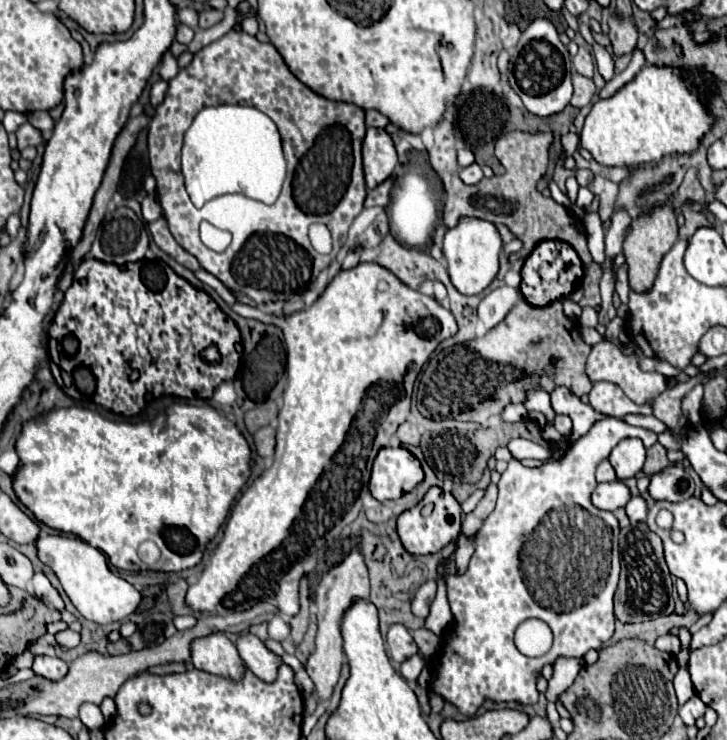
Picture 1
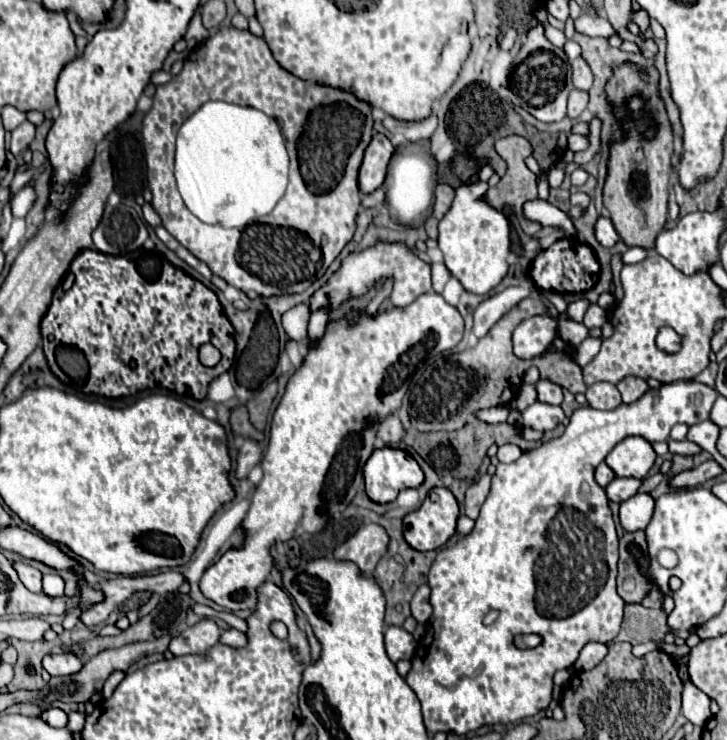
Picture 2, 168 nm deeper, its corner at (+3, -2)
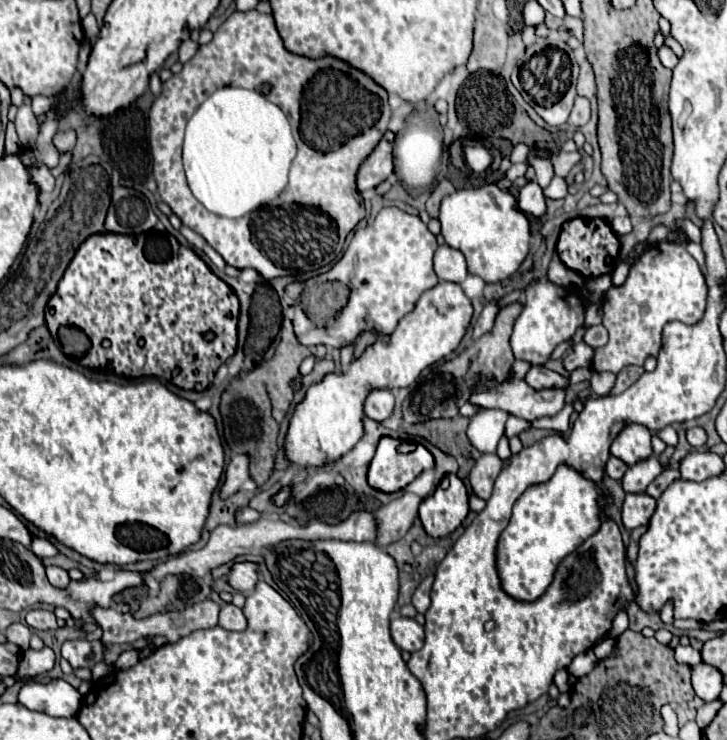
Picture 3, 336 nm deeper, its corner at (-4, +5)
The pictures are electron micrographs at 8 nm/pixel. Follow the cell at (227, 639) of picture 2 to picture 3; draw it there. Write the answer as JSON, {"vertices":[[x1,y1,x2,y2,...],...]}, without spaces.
{"vertices":[[227,603,221,607,219,613,219,625,227,631,245,631,247,629,247,619,239,607,233,603]]}

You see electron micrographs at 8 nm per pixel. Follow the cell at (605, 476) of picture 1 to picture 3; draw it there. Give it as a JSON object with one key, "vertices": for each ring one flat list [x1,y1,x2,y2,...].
{"vertices":[[609,457,607,467,605,467,605,473,607,473,611,479,621,479,621,477,625,475,625,471,627,471,627,465,625,465,621,459]]}

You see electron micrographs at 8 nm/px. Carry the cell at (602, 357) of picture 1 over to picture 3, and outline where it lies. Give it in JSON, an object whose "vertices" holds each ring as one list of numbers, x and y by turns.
{"vertices":[[667,241,649,245,641,253,641,257,633,263,627,281,621,287,611,287,603,297,603,325,609,331,609,343,605,347,595,349,593,369,599,373,601,371,619,373,627,365,643,365,647,357,657,357,661,347,661,329,665,323,679,319,687,325,695,325,701,321,705,309,707,309,707,281,701,267,689,255,689,251,683,245]]}

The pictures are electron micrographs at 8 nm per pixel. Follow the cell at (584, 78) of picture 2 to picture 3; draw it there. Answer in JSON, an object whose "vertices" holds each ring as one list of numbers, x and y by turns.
{"vertices":[[587,61,581,63,581,73,579,73,579,81,577,81,577,93,583,97,593,97,595,95,595,75,593,69]]}

